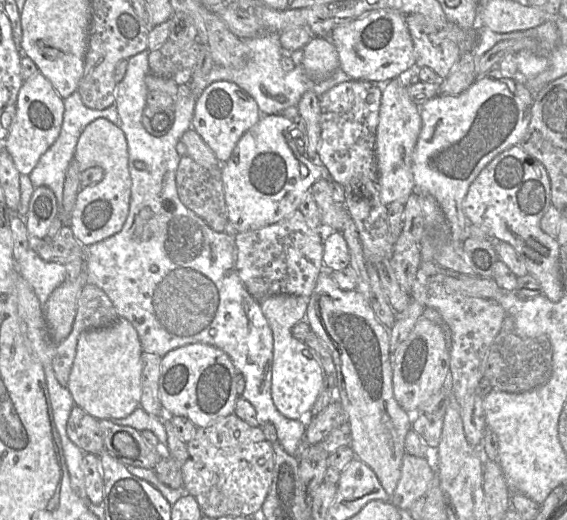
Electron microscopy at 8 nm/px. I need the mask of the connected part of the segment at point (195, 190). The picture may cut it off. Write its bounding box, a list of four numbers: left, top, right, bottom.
[176,156,228,232]

